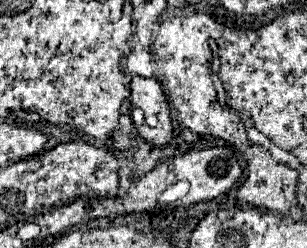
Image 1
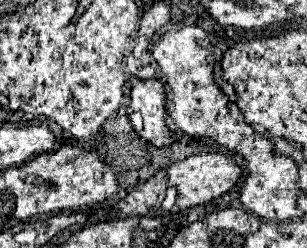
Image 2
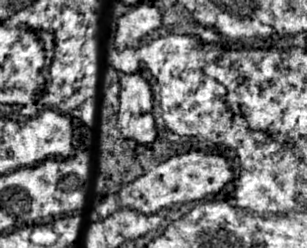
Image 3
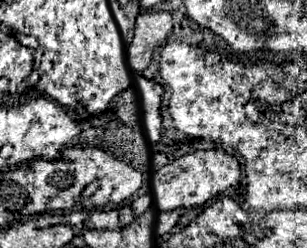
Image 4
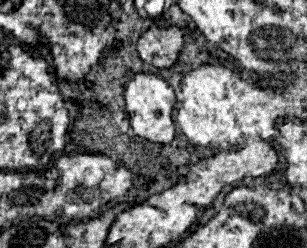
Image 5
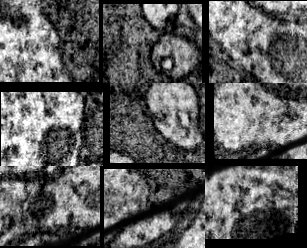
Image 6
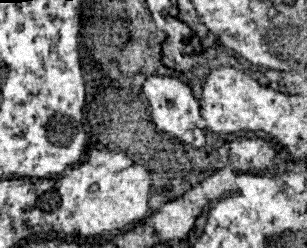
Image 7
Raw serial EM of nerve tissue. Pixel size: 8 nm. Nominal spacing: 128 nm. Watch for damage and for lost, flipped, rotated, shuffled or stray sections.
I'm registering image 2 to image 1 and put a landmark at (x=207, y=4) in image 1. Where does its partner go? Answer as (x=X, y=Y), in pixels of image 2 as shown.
(x=201, y=8)

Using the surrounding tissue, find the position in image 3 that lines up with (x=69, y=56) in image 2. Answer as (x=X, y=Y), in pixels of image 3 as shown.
(x=89, y=57)

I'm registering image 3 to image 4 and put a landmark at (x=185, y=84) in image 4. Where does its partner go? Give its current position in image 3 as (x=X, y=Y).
(x=177, y=81)

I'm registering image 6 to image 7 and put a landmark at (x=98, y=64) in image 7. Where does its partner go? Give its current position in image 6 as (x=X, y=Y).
(x=93, y=64)

